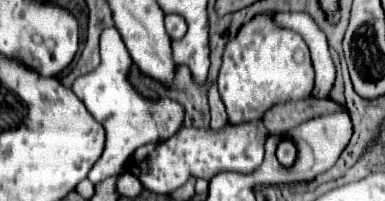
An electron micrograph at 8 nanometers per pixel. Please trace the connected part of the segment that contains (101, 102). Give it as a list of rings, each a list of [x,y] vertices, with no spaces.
[[[115,27],[103,29],[99,37],[99,47],[101,47],[101,65],[87,73],[81,75],[73,81],[71,91],[83,101],[87,111],[99,121],[105,129],[105,147],[99,157],[99,161],[91,167],[91,173],[87,179],[91,183],[99,183],[107,177],[123,173],[125,161],[133,155],[133,151],[141,145],[147,143],[159,143],[171,137],[181,127],[183,121],[183,107],[177,101],[171,99],[149,100],[143,99],[127,81],[129,69],[131,69],[131,57],[125,49],[125,43]]]

